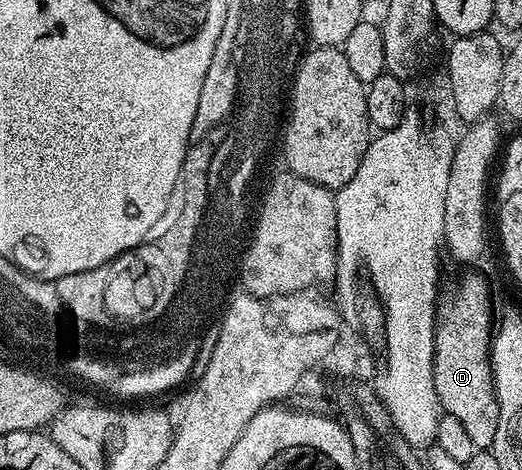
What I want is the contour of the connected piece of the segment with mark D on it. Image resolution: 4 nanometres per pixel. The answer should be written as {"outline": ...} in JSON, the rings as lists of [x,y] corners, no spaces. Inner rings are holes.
{"outline":[[[471,273],[447,298],[441,301],[441,323],[435,327],[435,386],[437,399],[443,413],[452,413],[461,419],[469,439],[473,439],[476,450],[490,450],[497,435],[499,422],[499,400],[495,394],[495,376],[491,370],[491,338],[493,336],[493,313],[491,317],[491,289],[487,281]]]}

